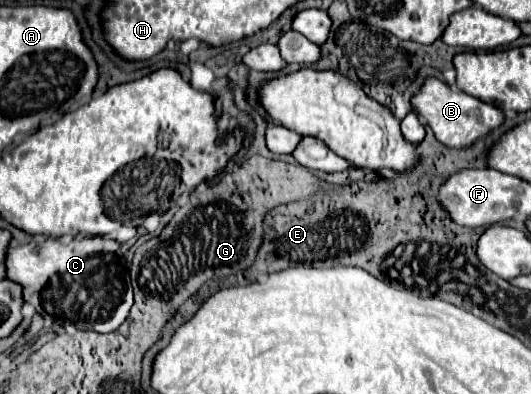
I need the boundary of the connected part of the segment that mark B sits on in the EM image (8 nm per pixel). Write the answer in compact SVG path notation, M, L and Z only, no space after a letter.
M427 79L421 91L411 99L411 103L427 119L437 141L441 141L445 147L451 147L451 149L465 149L473 145L477 139L487 137L493 129L501 127L505 121L503 111L499 111L497 107L483 103L455 87L449 87L439 79Z

